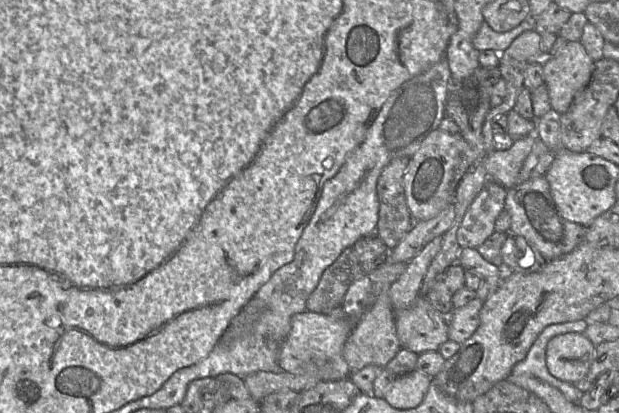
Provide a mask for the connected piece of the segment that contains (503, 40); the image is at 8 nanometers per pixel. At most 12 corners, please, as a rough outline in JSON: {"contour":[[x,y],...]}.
{"contour":[[527,17],[507,32],[494,31],[483,21],[473,39],[478,51],[507,49],[535,18]]}

